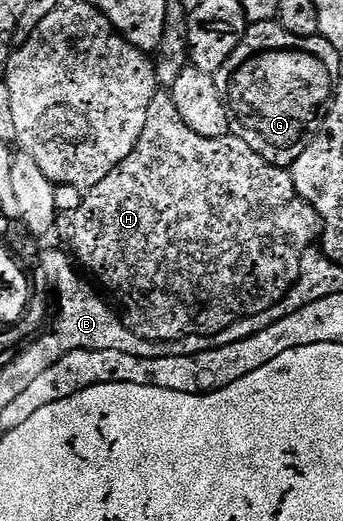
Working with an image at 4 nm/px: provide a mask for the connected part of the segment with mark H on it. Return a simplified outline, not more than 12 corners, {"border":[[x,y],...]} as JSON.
{"border":[[158,91],[57,216],[151,341],[274,307],[322,232],[287,168]]}

